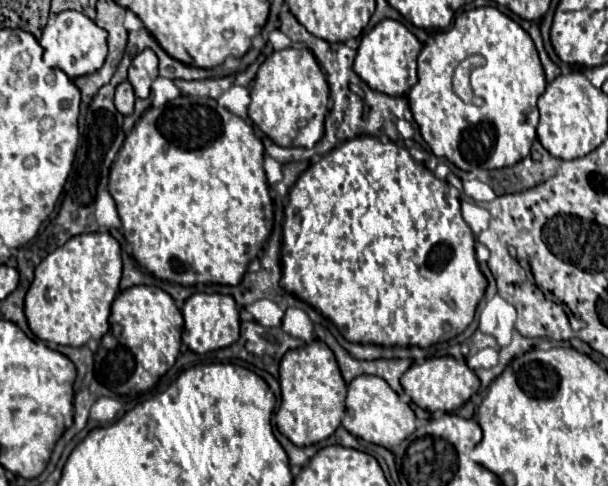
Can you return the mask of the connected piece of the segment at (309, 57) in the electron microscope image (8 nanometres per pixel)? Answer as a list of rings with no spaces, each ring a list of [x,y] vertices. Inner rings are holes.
[[[285,48],[259,66],[251,88],[249,118],[279,146],[313,148],[323,136],[327,106],[329,86],[315,56],[307,48]]]

